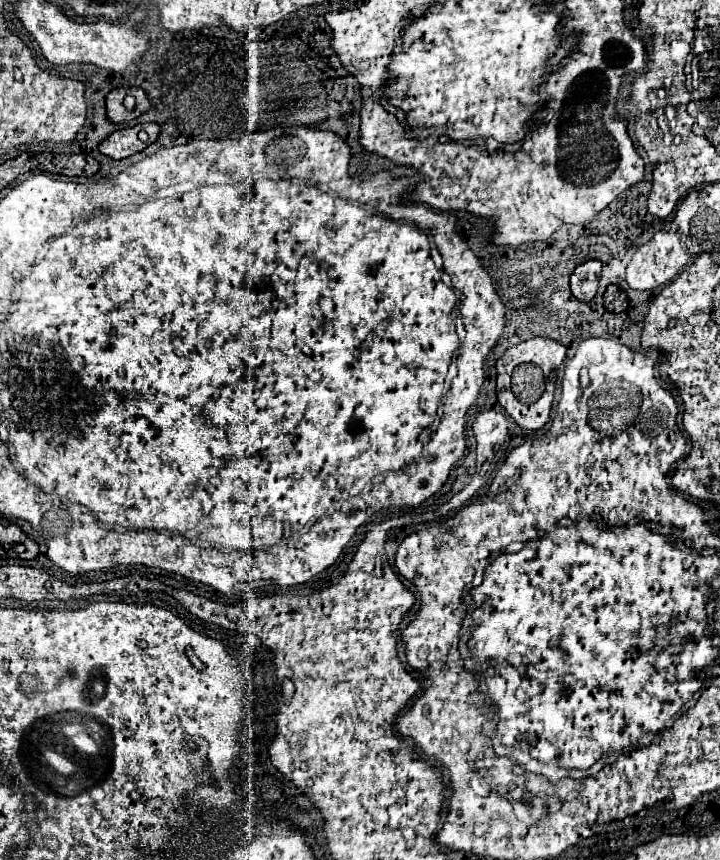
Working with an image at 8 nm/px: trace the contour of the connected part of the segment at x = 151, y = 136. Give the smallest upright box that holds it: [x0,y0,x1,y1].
[98,123,160,159]

